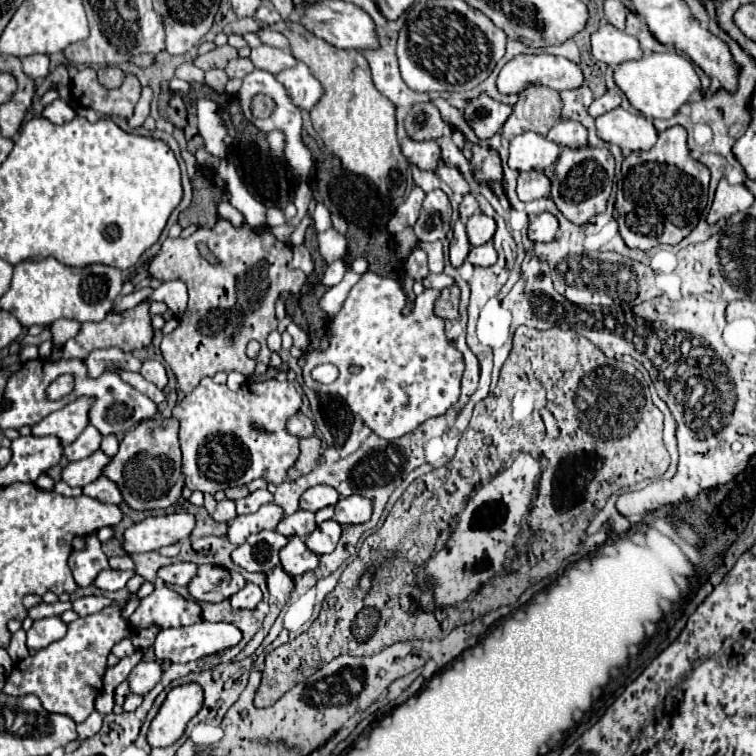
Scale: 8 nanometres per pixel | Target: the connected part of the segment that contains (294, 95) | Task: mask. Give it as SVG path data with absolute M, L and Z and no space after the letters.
M297 63L293 69L281 71L277 75L277 81L287 89L293 105L297 105L305 113L311 113L311 109L323 95L321 83L311 75L307 65L303 63Z

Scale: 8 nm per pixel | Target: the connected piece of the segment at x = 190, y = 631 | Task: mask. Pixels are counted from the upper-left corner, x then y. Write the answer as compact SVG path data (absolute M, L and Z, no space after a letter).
M197 621L181 629L161 629L153 649L157 659L169 663L187 663L213 653L219 653L227 647L233 647L241 641L241 631L231 623L207 623Z

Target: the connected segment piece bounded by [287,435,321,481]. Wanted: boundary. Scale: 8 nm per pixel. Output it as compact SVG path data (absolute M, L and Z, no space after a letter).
M313 435L313 437L305 437L305 439L299 439L299 445L301 445L301 455L297 459L297 463L289 469L287 473L287 479L289 481L295 481L303 475L307 475L319 461L319 449L321 449L321 441Z

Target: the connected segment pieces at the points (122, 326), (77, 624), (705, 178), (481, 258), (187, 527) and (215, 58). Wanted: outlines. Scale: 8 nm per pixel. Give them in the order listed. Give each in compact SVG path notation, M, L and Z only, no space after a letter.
M139 303L135 309L129 309L125 313L109 313L105 321L101 323L85 323L83 329L65 343L63 357L65 359L85 359L93 349L105 349L105 347L119 347L123 351L135 351L143 349L151 343L153 327L149 319L149 303Z
M111 603L95 615L79 617L69 623L63 639L37 651L31 659L19 661L7 677L3 693L13 697L33 693L41 699L49 713L63 713L75 723L81 723L93 713L93 701L103 689L101 679L107 669L107 655L111 653L111 647L129 635L129 623L123 619L123 609L117 603Z
M681 125L661 131L657 143L649 151L639 151L637 163L625 167L623 175L617 181L615 207L617 207L619 233L625 245L647 251L659 243L677 245L679 241L683 241L697 225L701 211L707 207L707 187L709 187L709 169L689 155L687 131Z
M489 241L485 245L471 247L467 261L471 261L473 265L479 265L479 267L489 267L489 265L493 265L497 261L497 251L495 251L493 243Z
M187 511L163 515L163 517L149 517L125 529L123 549L129 555L157 551L165 545L175 545L181 539L189 537L193 527L195 527L195 519Z
M221 45L221 47L215 47L213 51L197 57L193 63L195 63L199 69L205 69L205 71L207 71L207 69L213 69L213 67L225 69L227 63L229 63L231 59L235 59L235 57L237 57L237 49L233 49L231 45Z

